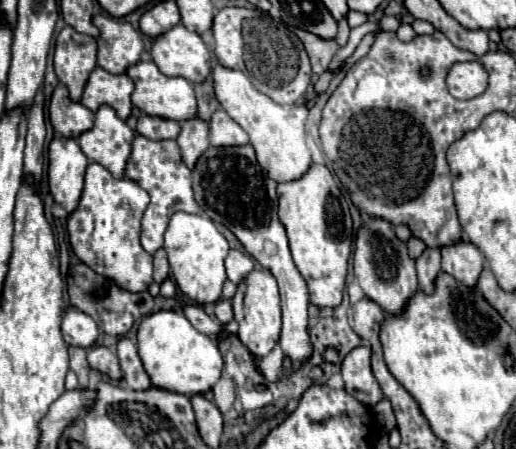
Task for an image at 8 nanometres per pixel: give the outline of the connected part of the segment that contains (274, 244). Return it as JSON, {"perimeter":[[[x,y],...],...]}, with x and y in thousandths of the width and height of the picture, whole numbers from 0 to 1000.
{"perimeter":[[[486,323],[463,327],[405,327],[374,372],[374,425],[378,448],[401,483],[417,497],[436,501],[494,572],[514,599],[521,599],[545,648],[545,688],[548,688],[548,728],[545,728],[545,773],[556,800],[591,804],[603,791],[599,764],[599,644],[572,595],[552,523],[552,506],[537,483],[537,408],[517,390],[517,381],[498,363],[494,336]]]}

